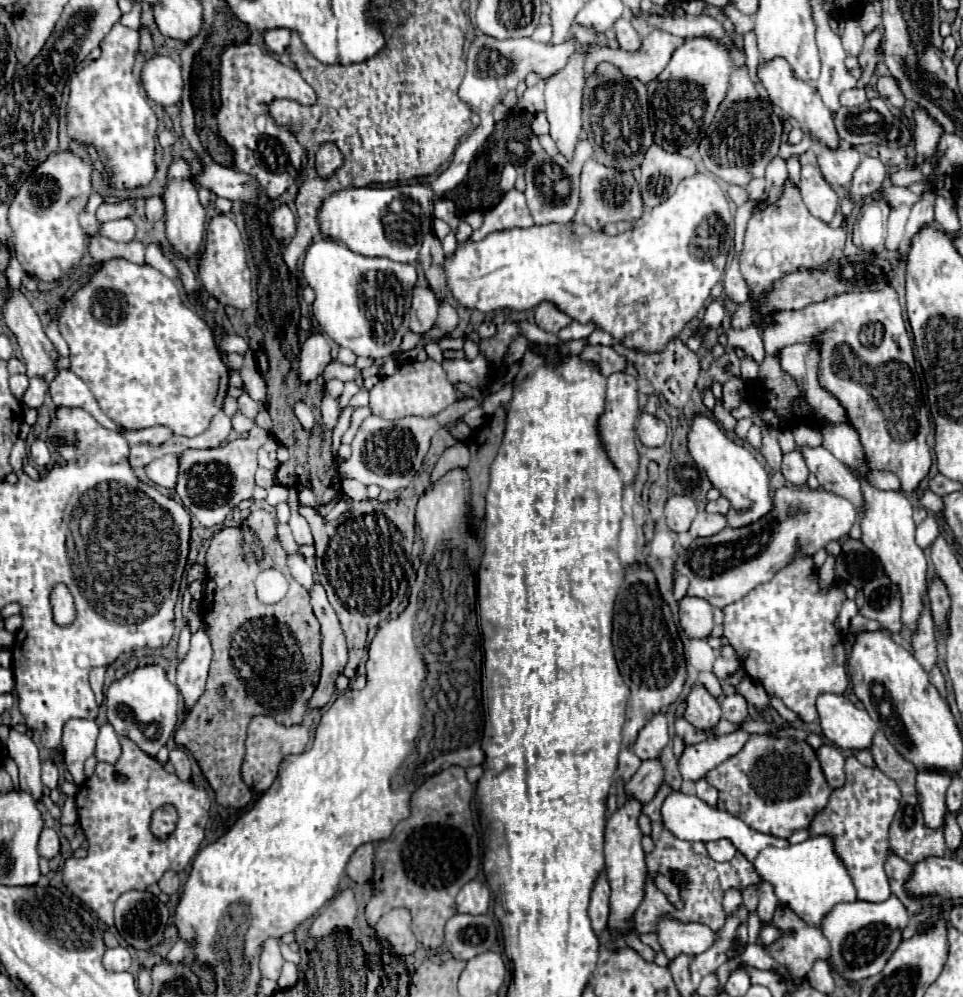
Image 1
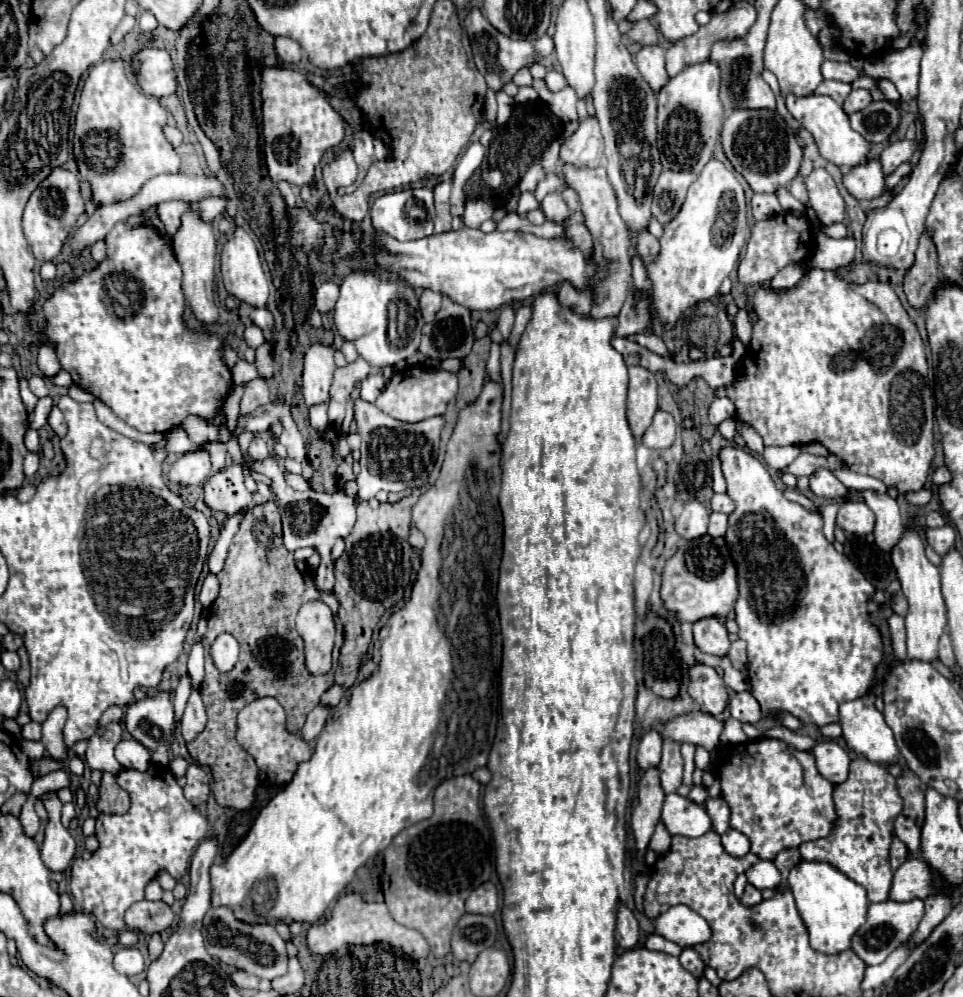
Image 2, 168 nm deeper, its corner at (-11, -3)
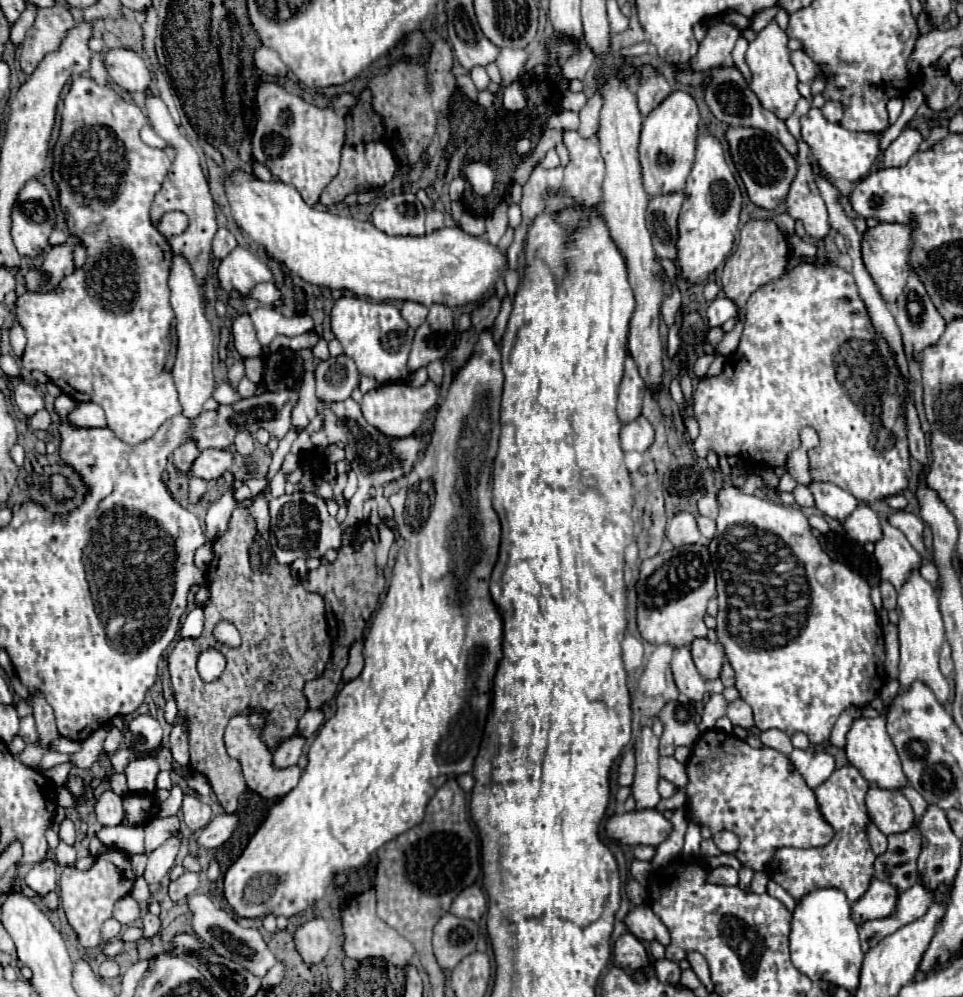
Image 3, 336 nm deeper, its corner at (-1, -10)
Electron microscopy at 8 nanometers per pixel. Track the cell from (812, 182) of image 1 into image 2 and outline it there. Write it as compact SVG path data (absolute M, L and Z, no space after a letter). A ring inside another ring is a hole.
M814 169L806 179L806 189L810 197L810 207L816 211L824 225L840 223L846 215L844 199L838 193L834 179L824 169Z

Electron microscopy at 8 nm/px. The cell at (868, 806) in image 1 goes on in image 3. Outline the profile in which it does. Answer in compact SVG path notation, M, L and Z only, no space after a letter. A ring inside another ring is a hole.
M842 766L834 770L834 774L822 786L814 790L822 816L836 830L836 836L832 838L830 844L822 848L808 848L808 850L782 848L778 850L778 854L774 854L774 862L766 870L766 874L774 882L778 882L792 898L798 900L804 892L810 892L814 888L838 888L854 904L868 890L874 878L874 860L876 860L866 836L866 828L872 822L864 802L868 788L870 784L862 778L862 774L854 766Z

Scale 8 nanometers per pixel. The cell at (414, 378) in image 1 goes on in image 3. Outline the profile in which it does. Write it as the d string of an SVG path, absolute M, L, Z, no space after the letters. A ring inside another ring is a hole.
M428 380L420 388L412 388L408 384L398 384L398 382L378 386L378 388L364 394L360 406L362 406L364 418L372 426L382 430L384 434L390 434L394 438L402 438L402 436L410 436L416 432L416 428L422 424L428 410L432 410L436 406L436 402L438 402L438 386Z

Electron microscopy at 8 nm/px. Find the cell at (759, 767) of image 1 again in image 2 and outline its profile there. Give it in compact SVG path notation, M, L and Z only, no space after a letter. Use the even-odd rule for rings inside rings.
M764 737L758 741L748 741L738 745L728 743L726 753L722 747L712 767L716 767L714 773L722 785L722 799L730 807L730 827L748 835L752 843L752 853L758 855L758 859L774 861L774 857L782 849L800 847L806 841L816 841L832 833L832 827L836 823L836 807L832 801L834 785L818 773L815 759L810 751L790 749L782 741Z

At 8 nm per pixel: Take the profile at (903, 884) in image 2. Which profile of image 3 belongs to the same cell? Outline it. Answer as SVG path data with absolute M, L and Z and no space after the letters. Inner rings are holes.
M874 878L874 882L870 882L870 890L866 890L866 894L852 904L854 920L864 922L874 918L886 918L896 908L896 902L898 888L890 882Z

